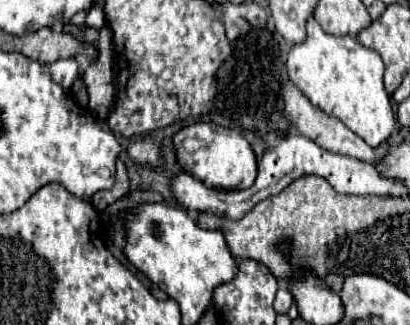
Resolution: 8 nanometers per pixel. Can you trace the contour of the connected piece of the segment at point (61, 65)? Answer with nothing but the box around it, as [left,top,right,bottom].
[50,60,78,92]

